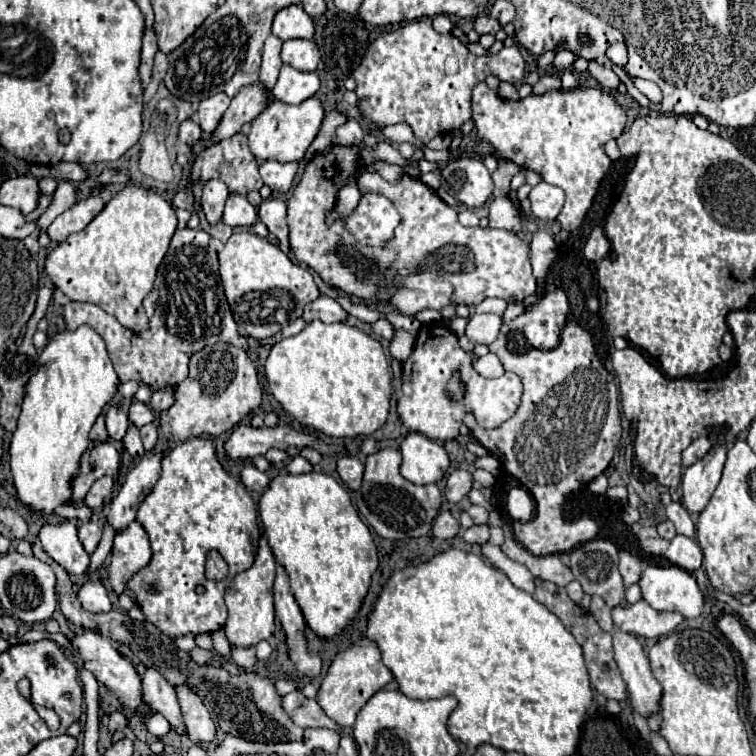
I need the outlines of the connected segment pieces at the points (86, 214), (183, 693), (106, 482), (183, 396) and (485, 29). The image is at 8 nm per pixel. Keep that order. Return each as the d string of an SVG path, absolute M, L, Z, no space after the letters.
M89 195L87 199L77 201L73 207L63 211L47 229L49 237L57 243L65 241L71 233L83 231L101 211L105 209L105 199L101 195Z
M189 683L175 685L179 705L183 707L183 717L187 723L187 731L191 733L191 741L201 747L211 747L215 741L217 725L213 721L211 711L205 707L203 699L191 691Z
M101 477L93 483L93 487L89 489L87 497L85 497L85 503L87 507L91 509L97 509L97 507L103 507L103 503L111 497L113 493L113 479L111 477Z
M211 345L191 355L189 377L177 385L173 407L161 413L161 431L173 441L187 441L201 435L215 437L235 427L259 405L261 387L249 355L233 345Z
M479 15L479 17L475 19L475 31L477 31L479 35L483 35L483 33L495 35L499 29L501 29L499 21L495 21L495 19L489 17L489 15Z

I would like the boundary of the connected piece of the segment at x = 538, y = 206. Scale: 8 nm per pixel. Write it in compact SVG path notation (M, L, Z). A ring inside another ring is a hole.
M541 181L537 187L531 189L529 201L531 211L539 221L553 221L565 203L565 193L563 189Z

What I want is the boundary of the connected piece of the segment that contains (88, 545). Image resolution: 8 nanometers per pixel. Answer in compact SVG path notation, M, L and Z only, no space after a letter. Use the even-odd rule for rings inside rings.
M87 521L79 525L79 539L85 547L85 551L91 555L97 549L97 543L101 539L101 527L95 521Z

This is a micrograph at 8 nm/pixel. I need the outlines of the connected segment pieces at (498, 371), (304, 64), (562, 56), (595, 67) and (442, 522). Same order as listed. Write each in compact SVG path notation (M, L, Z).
M487 353L485 357L478 358L474 362L473 367L483 377L501 377L505 373L499 357L493 355L493 353Z
M291 39L291 41L283 43L281 59L283 59L283 63L287 63L299 71L315 71L321 55L319 55L315 41Z
M563 49L563 51L557 53L557 57L553 61L553 67L555 67L555 71L563 71L563 69L571 67L575 61L577 61L577 55L573 51L569 51L569 49Z
M591 61L591 63L589 63L589 73L591 73L591 75L593 75L593 77L603 85L603 87L615 89L615 87L619 85L619 77L617 77L611 69L599 65L597 61Z
M441 511L433 521L433 535L437 539L451 539L457 533L459 533L459 521L449 511Z

